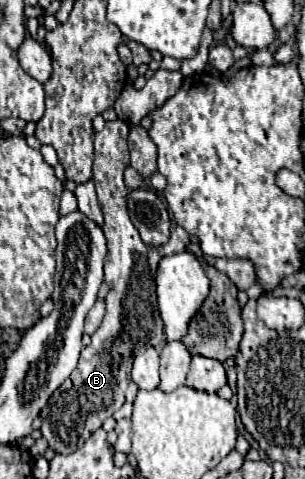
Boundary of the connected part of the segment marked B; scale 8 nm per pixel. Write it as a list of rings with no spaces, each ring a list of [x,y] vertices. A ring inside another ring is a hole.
[[[121,120],[107,122],[105,128],[95,134],[93,180],[105,218],[103,232],[109,248],[105,258],[105,282],[111,290],[105,298],[107,314],[103,324],[91,336],[91,344],[81,350],[79,364],[69,376],[71,388],[63,394],[59,388],[53,394],[53,408],[41,410],[41,434],[55,454],[71,454],[79,450],[89,436],[123,406],[135,354],[163,342],[163,320],[155,306],[155,280],[147,278],[147,270],[153,270],[151,260],[147,258],[147,244],[143,244],[137,228],[131,224],[127,210],[129,188],[123,184],[123,172],[129,166],[127,136],[129,126]],[[137,262],[143,262],[139,270]]]

